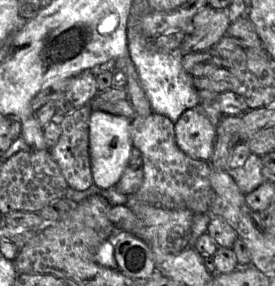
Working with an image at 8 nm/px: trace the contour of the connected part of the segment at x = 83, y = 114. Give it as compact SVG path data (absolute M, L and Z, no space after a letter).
M89 103L65 116L60 123L60 138L50 150L68 185L78 191L86 190L94 183L89 150L89 119L92 111Z

